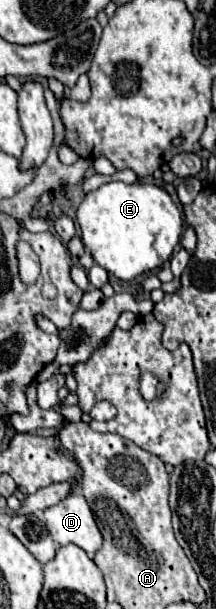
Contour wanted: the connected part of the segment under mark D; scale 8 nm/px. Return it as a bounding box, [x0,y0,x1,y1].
[44,495,102,557]

